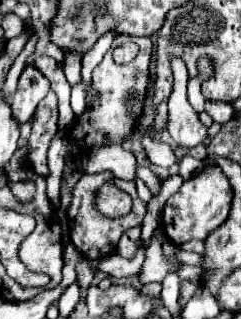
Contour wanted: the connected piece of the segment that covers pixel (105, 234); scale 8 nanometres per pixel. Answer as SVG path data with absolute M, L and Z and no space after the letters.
M85 173L85 175L77 181L77 185L75 185L75 189L73 189L73 201L71 201L71 205L68 209L69 237L71 243L73 243L83 255L87 255L89 259L107 257L107 255L117 247L119 237L123 235L123 231L127 231L129 227L141 225L141 223L143 223L143 217L145 217L145 205L139 201L137 191L135 191L135 185L129 185L127 181L121 181L121 179L115 179L115 185L117 185L121 191L125 191L125 193L131 195L131 199L133 199L133 209L131 209L131 213L125 215L125 217L119 217L119 219L105 219L101 213L97 213L97 211L93 209L93 195L95 195L95 191L101 187L103 181L107 181L107 179L111 179L111 177L113 177L111 173L103 173L103 175L89 175L89 173Z

